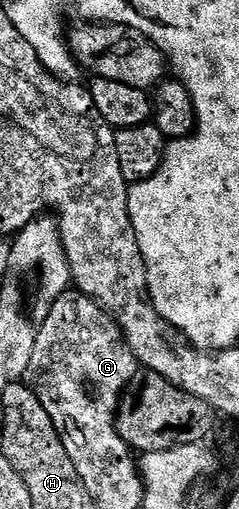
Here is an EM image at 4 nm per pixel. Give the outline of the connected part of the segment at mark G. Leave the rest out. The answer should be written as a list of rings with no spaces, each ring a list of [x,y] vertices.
[[[69,288],[62,296],[58,296],[53,306],[48,307],[48,314],[39,323],[32,354],[26,360],[26,382],[38,396],[42,408],[46,408],[46,412],[50,412],[52,418],[63,420],[72,418],[75,414],[80,418],[85,417],[84,426],[65,425],[60,431],[60,439],[70,460],[74,460],[74,468],[78,468],[82,484],[86,484],[86,488],[93,492],[99,490],[140,492],[144,489],[144,480],[140,476],[134,451],[116,431],[116,411],[120,404],[120,396],[127,390],[137,373],[138,363],[122,328],[93,298],[75,288]]]

